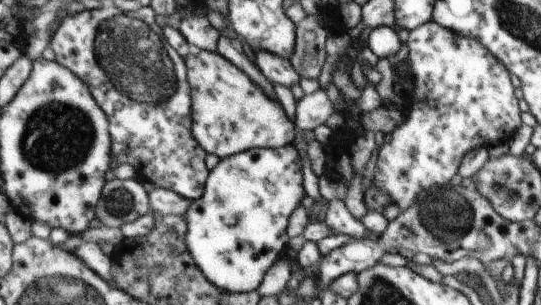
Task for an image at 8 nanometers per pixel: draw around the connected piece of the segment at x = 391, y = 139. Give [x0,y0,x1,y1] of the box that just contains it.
[374,21,521,211]

